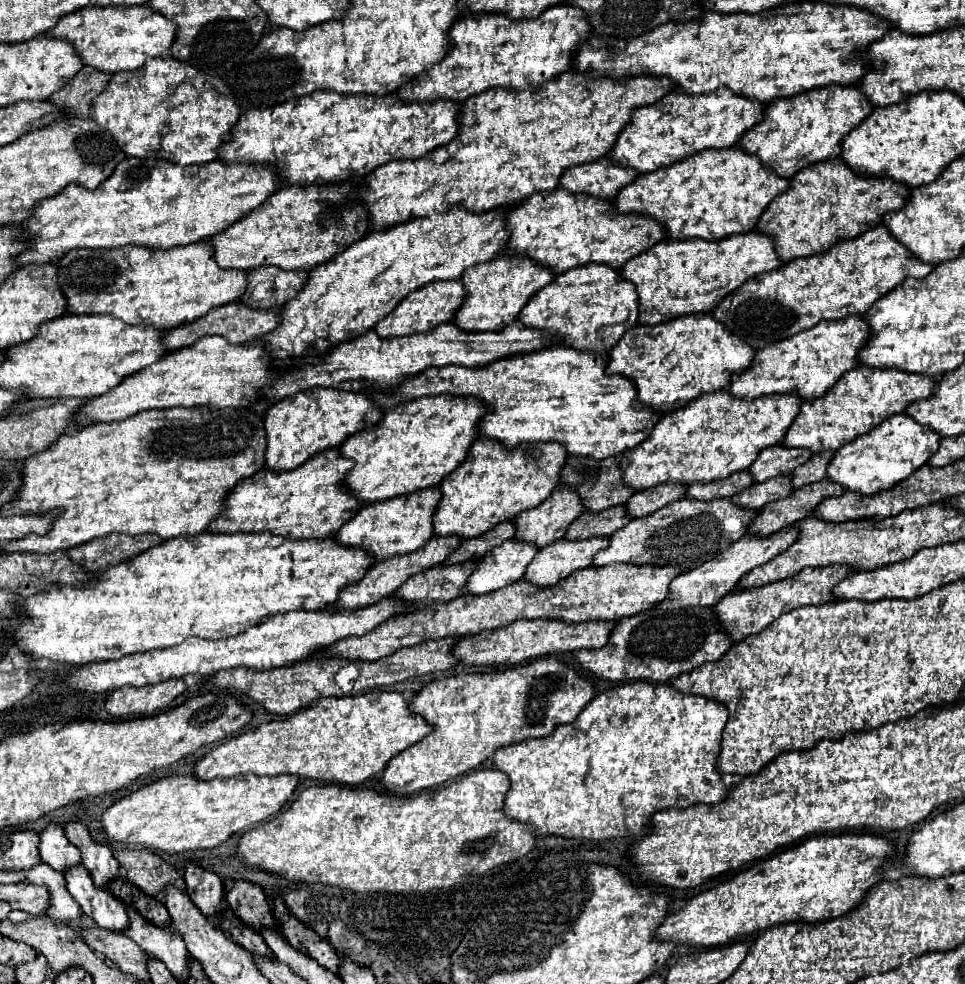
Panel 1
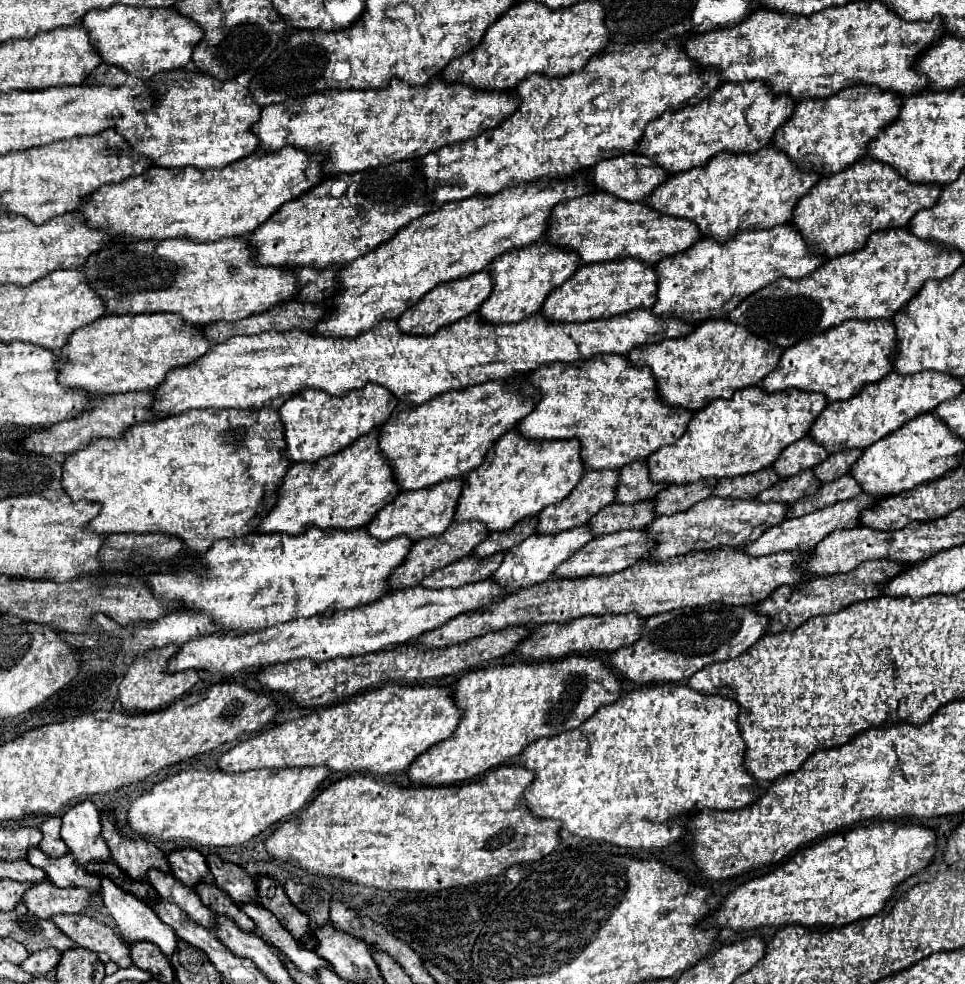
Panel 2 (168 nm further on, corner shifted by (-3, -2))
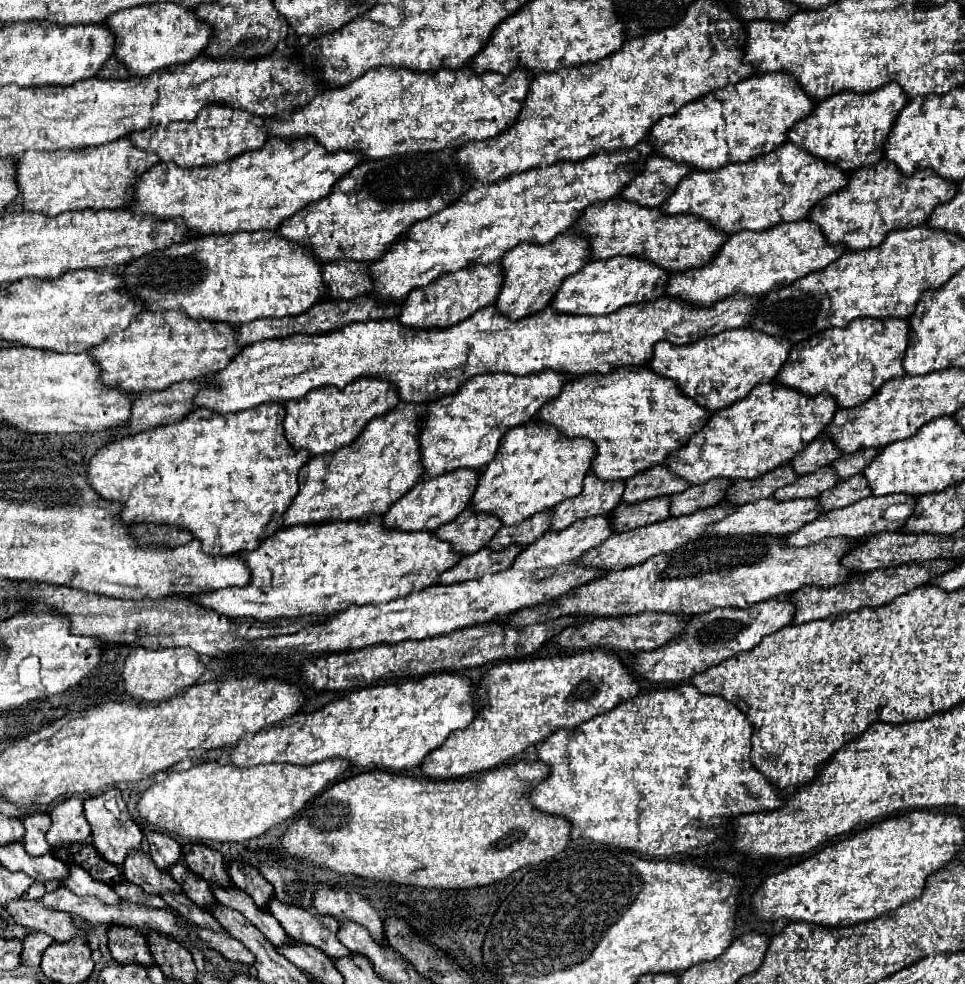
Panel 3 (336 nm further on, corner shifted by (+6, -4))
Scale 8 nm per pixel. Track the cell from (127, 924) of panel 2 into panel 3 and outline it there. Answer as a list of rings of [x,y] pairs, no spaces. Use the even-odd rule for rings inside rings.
[[[68,864],[68,876],[62,882],[76,896],[96,896],[96,898],[104,900],[106,904],[120,904],[120,898],[116,896],[116,892],[112,892],[112,888],[108,884],[94,880],[78,864]]]

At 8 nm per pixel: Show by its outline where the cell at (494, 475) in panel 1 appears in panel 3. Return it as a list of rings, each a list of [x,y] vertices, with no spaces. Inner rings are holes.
[[[530,420],[506,432],[494,460],[480,474],[470,506],[494,514],[504,526],[518,524],[544,508],[554,508],[566,498],[582,492],[582,480],[590,470],[596,446],[588,438],[564,436],[552,424]]]

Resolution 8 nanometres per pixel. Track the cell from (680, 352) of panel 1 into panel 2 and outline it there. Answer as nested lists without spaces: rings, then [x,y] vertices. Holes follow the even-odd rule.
[[[715,318],[699,322],[687,336],[639,346],[627,354],[627,360],[635,366],[651,368],[661,402],[693,412],[717,398],[731,398],[735,390],[757,386],[777,366],[781,352],[781,348],[773,348],[743,326]]]

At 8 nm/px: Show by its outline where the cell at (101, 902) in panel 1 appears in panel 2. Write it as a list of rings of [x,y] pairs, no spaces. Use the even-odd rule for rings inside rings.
[[[33,848],[33,850],[29,850],[27,860],[33,866],[39,866],[41,870],[45,870],[47,880],[53,882],[55,886],[61,886],[61,888],[81,886],[81,888],[89,890],[89,894],[93,898],[101,896],[101,880],[97,876],[89,874],[85,868],[81,868],[71,854],[61,856],[61,858],[51,858],[51,856],[43,854],[39,848]]]

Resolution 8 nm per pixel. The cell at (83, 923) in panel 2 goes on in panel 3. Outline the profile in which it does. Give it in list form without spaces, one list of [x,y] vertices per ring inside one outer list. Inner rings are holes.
[[[16,898],[16,900],[6,904],[6,910],[14,918],[16,924],[22,924],[30,930],[46,932],[56,942],[66,942],[66,940],[72,940],[74,936],[88,938],[88,934],[84,930],[78,930],[72,924],[70,914],[64,914],[60,910],[52,910],[52,908],[44,906],[40,900]]]

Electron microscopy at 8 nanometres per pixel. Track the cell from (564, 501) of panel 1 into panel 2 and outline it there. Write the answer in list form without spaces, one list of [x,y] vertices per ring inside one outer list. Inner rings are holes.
[[[589,470],[587,474],[583,474],[579,484],[573,488],[573,492],[565,500],[551,504],[551,506],[543,508],[541,514],[537,514],[537,532],[559,534],[565,530],[585,526],[593,514],[597,514],[601,508],[605,508],[607,504],[613,502],[613,486],[615,484],[617,484],[617,472],[615,470],[599,470],[599,472]]]

